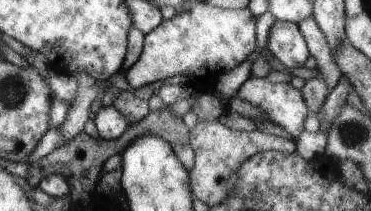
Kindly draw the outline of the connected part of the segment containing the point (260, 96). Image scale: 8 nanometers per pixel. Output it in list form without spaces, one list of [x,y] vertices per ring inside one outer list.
[[[249,77],[235,97],[263,110],[272,122],[285,128],[294,138],[304,130],[303,122],[309,109],[301,91],[290,83],[271,83],[264,78]]]

